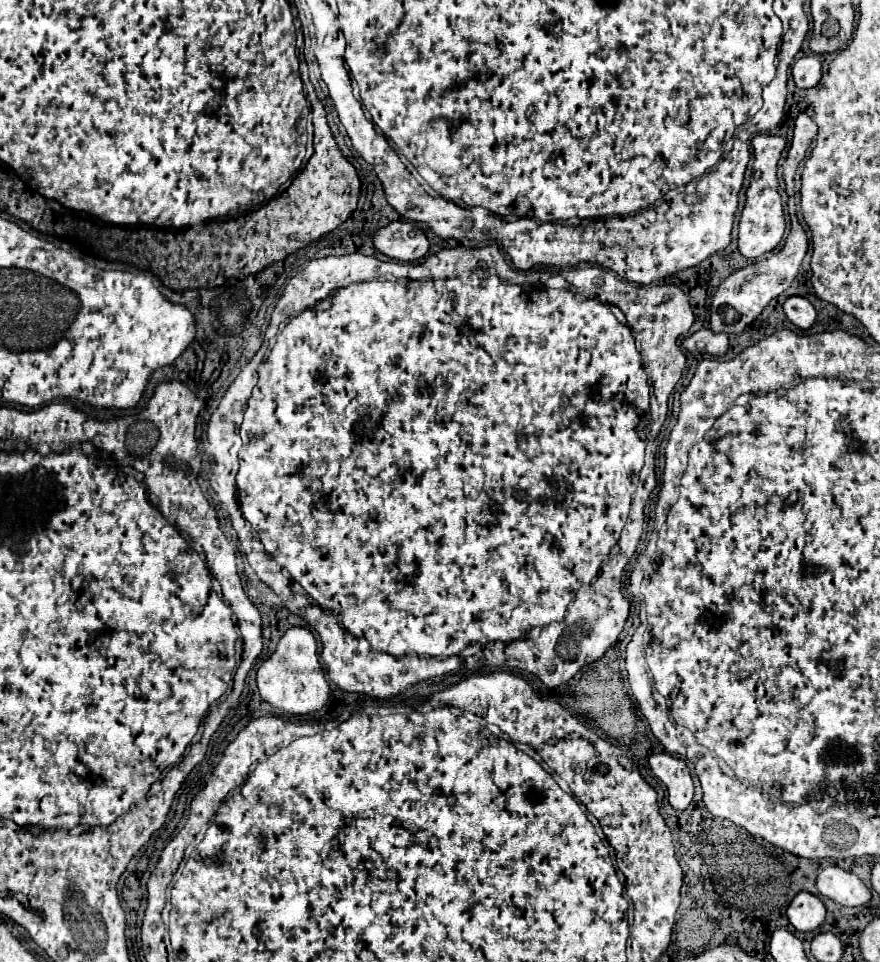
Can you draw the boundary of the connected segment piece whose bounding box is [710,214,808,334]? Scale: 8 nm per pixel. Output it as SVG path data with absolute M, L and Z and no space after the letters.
M792 214L792 230L784 242L784 248L768 258L758 260L750 268L738 270L732 276L728 276L716 290L712 298L712 308L710 308L710 328L714 332L724 332L724 334L740 334L752 320L760 316L760 312L768 306L770 300L778 298L796 278L800 264L806 256L808 250L808 238L804 228L800 226L796 214Z

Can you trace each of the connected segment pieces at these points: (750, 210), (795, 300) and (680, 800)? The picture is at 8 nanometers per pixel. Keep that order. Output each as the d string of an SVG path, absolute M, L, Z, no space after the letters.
M758 134L752 140L754 148L754 172L750 188L746 190L746 204L740 216L738 224L738 250L744 258L760 258L762 254L772 252L782 236L784 236L784 212L782 212L782 198L778 194L778 178L776 168L778 160L782 156L782 150L786 148L786 140L782 136L770 136L770 134Z
M790 296L784 302L784 312L786 312L786 318L800 330L808 330L816 322L814 306L802 296Z
M666 752L650 756L648 762L654 776L658 776L666 784L670 806L676 810L686 810L694 796L694 784L686 762Z

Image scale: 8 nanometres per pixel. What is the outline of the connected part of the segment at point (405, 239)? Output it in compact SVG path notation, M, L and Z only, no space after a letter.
M406 220L390 222L386 228L378 230L374 236L374 246L388 258L400 262L420 260L430 250L426 234Z

